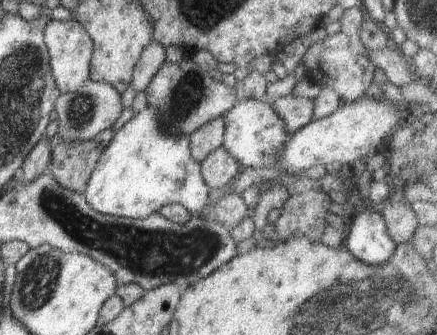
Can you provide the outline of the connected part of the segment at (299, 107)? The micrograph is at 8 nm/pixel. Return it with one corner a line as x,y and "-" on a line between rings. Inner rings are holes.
277,97
272,105
273,111
282,119
286,133
294,134
313,121
313,101
306,97

